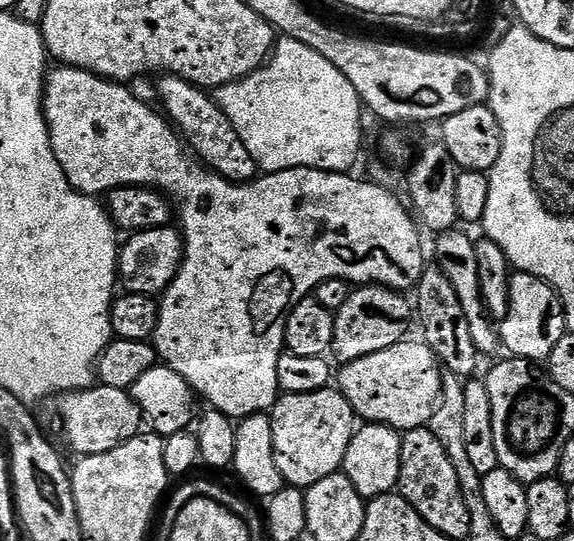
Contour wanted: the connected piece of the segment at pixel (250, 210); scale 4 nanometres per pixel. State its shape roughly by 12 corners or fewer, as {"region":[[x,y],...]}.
{"region":[[59,66],[79,192],[183,200],[153,343],[216,412],[279,399],[319,283],[410,293],[416,217],[316,168],[234,184],[123,82]]}

